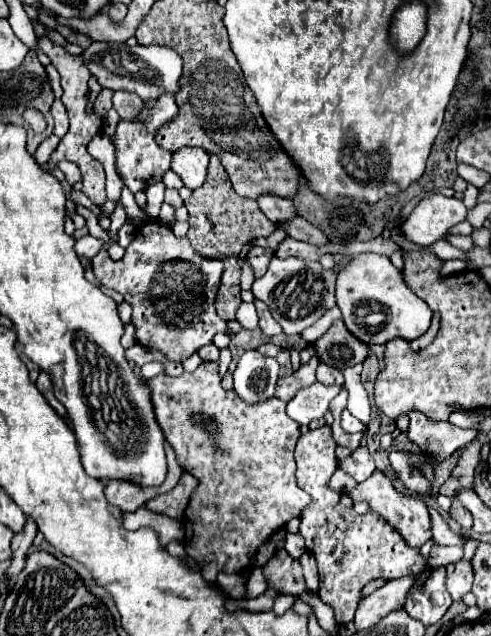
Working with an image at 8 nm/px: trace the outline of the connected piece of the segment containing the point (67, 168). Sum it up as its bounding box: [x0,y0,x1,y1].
[56,161,80,185]

